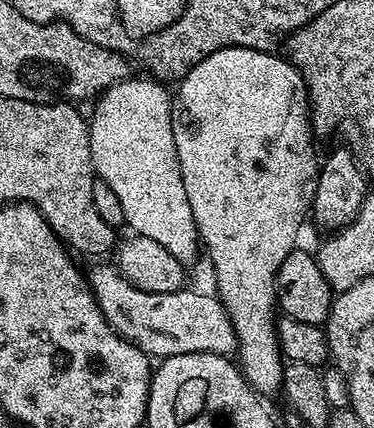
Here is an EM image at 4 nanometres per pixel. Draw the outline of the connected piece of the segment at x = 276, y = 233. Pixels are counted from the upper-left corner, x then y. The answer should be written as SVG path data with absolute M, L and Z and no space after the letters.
M220 48L215 54L203 58L188 74L181 77L173 96L173 113L171 114L171 130L175 134L175 150L179 158L179 170L183 174L183 190L187 190L187 202L191 202L191 214L197 223L197 234L203 245L203 252L209 255L213 263L213 276L217 279L216 295L225 313L231 318L231 326L237 335L236 359L239 361L241 373L245 380L262 397L269 398L272 392L282 391L281 379L285 373L286 361L281 355L281 347L277 341L277 275L279 266L283 266L283 258L298 247L297 231L301 228L305 216L310 215L317 189L319 156L313 149L315 133L309 110L309 91L305 89L305 80L296 66L289 63L284 55L272 56L274 53L260 48Z

